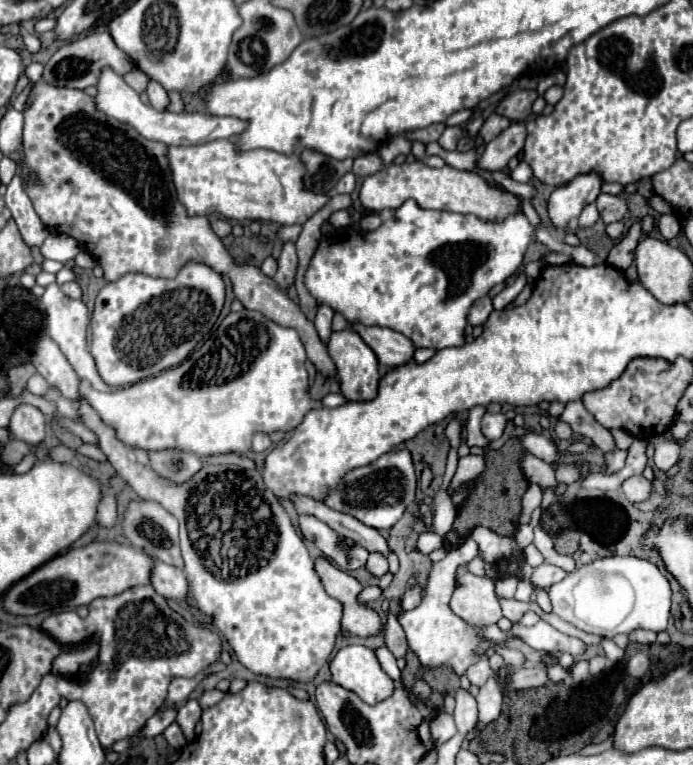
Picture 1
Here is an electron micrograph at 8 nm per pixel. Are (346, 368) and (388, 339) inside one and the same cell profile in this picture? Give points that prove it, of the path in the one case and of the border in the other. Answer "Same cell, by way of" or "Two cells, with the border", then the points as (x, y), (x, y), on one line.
Two cells, with the border (350, 326), (373, 349), (383, 371)

